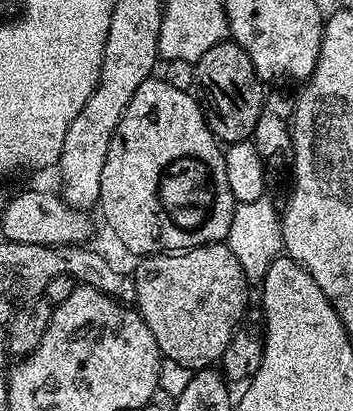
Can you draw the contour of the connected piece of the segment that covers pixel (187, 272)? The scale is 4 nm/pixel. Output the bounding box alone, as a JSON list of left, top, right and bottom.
[132,242,250,373]

